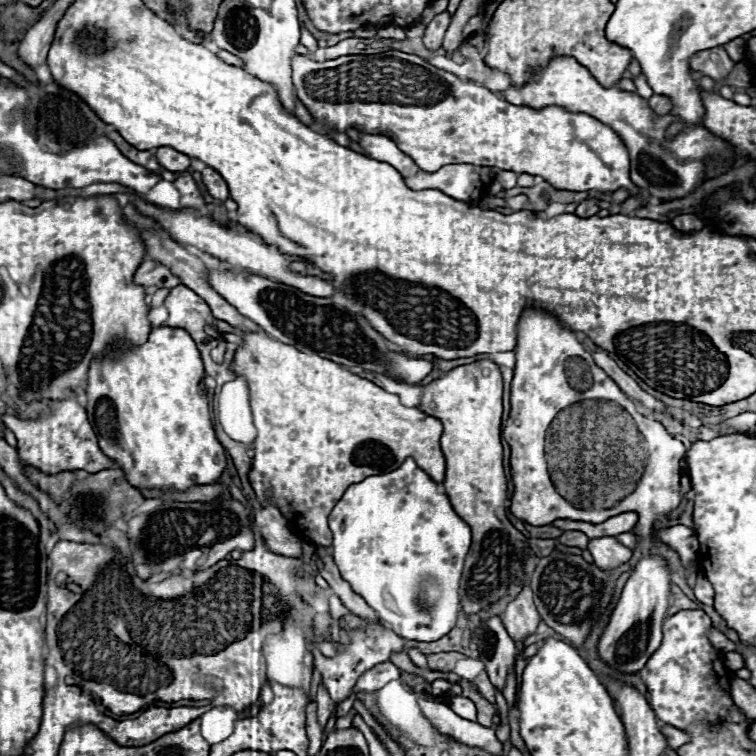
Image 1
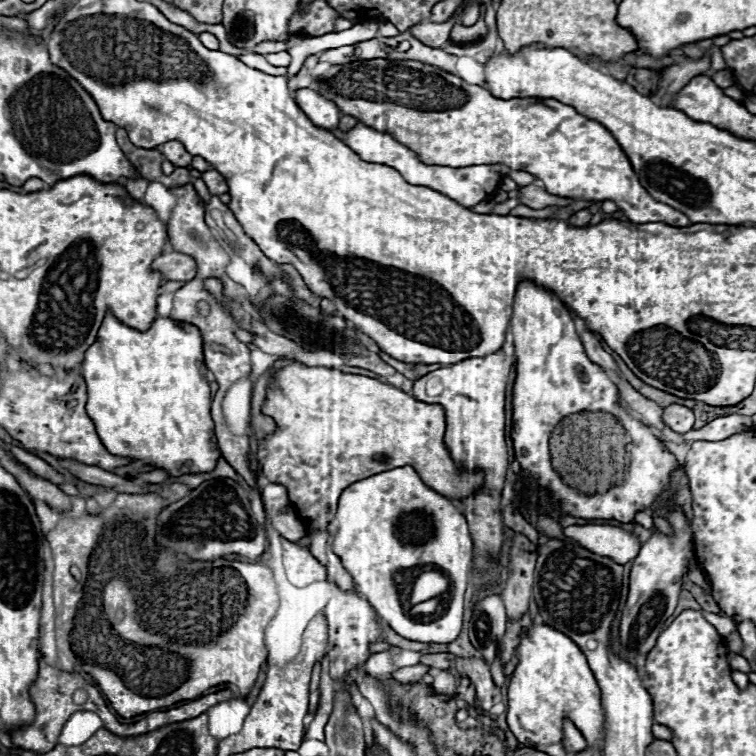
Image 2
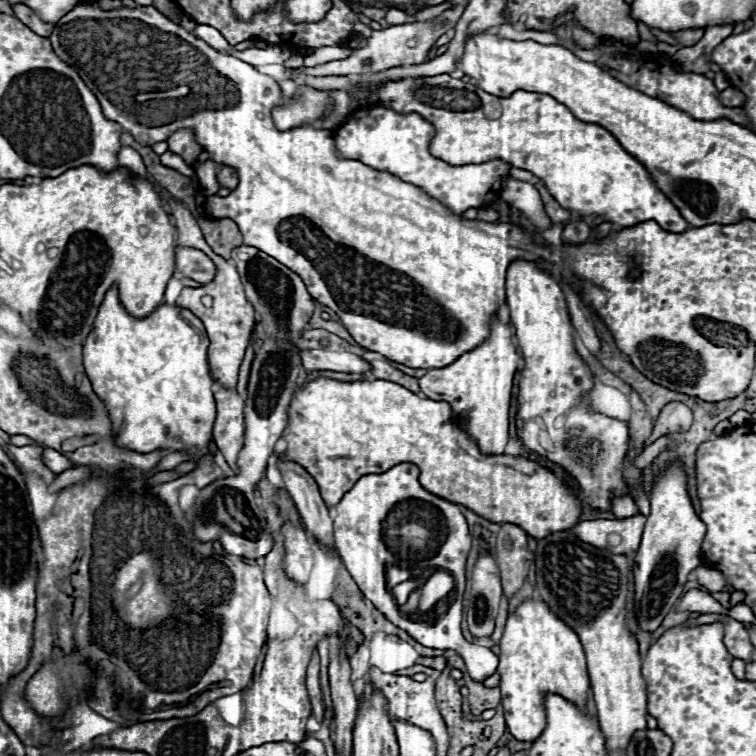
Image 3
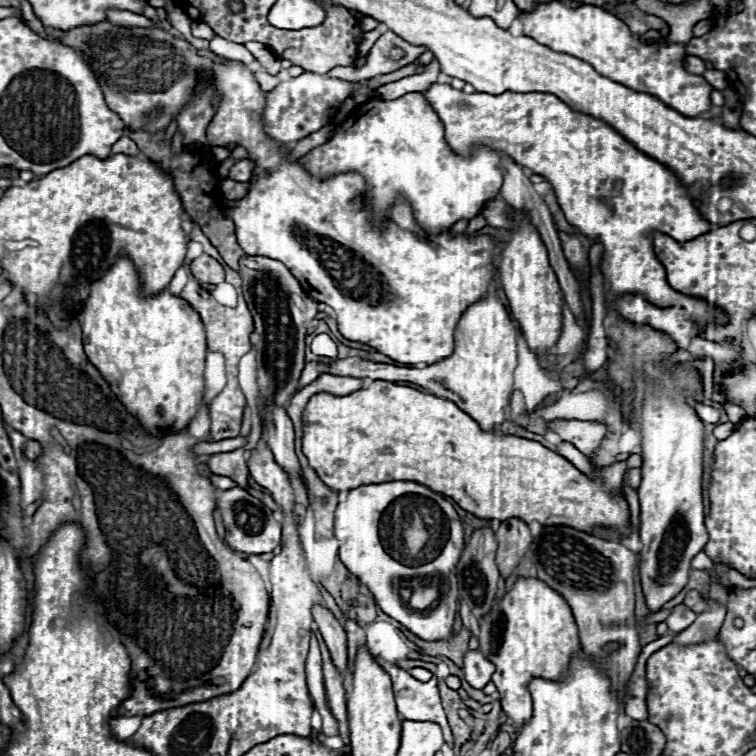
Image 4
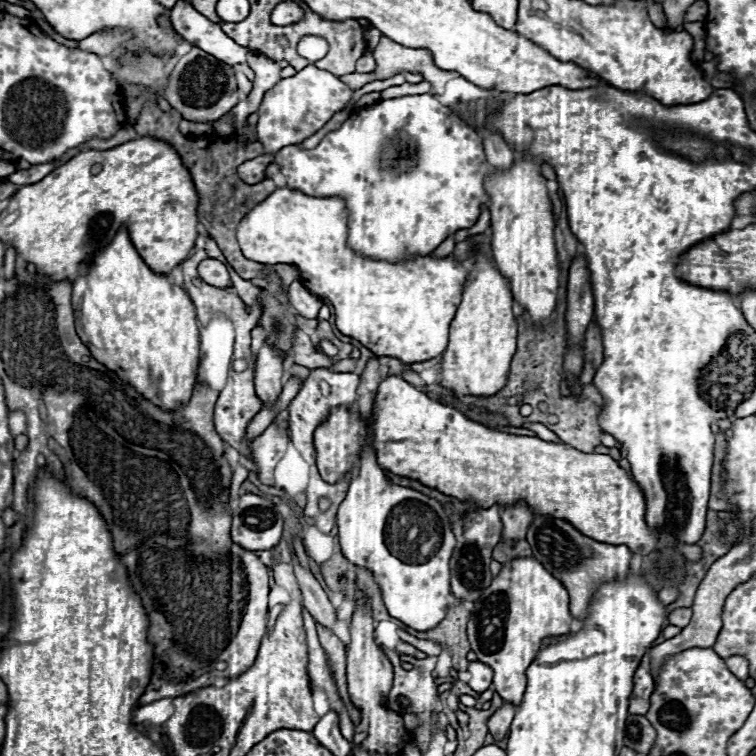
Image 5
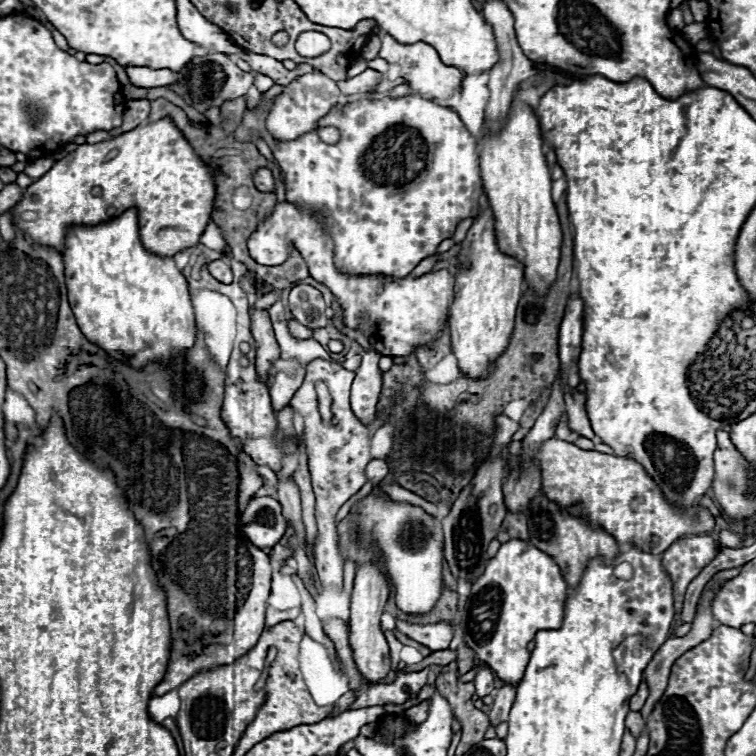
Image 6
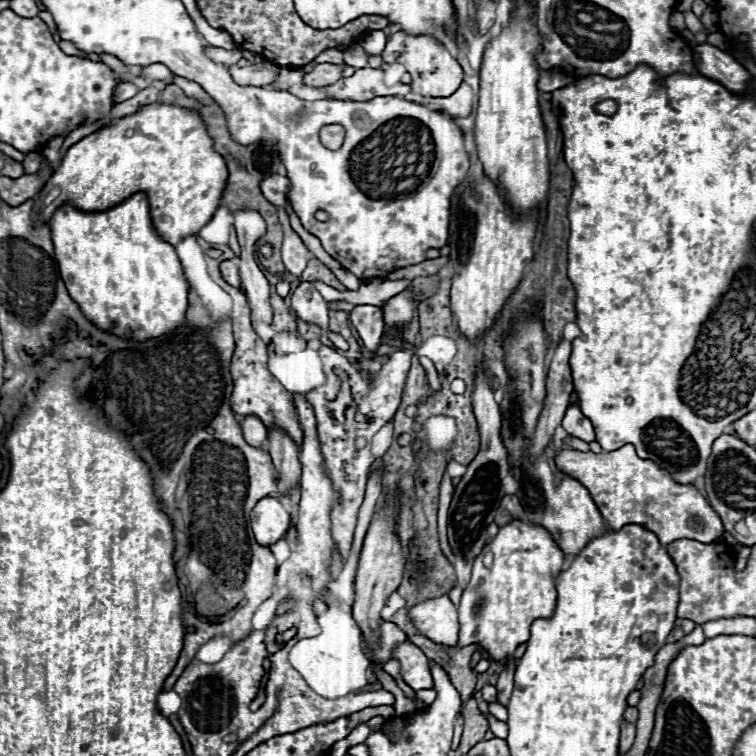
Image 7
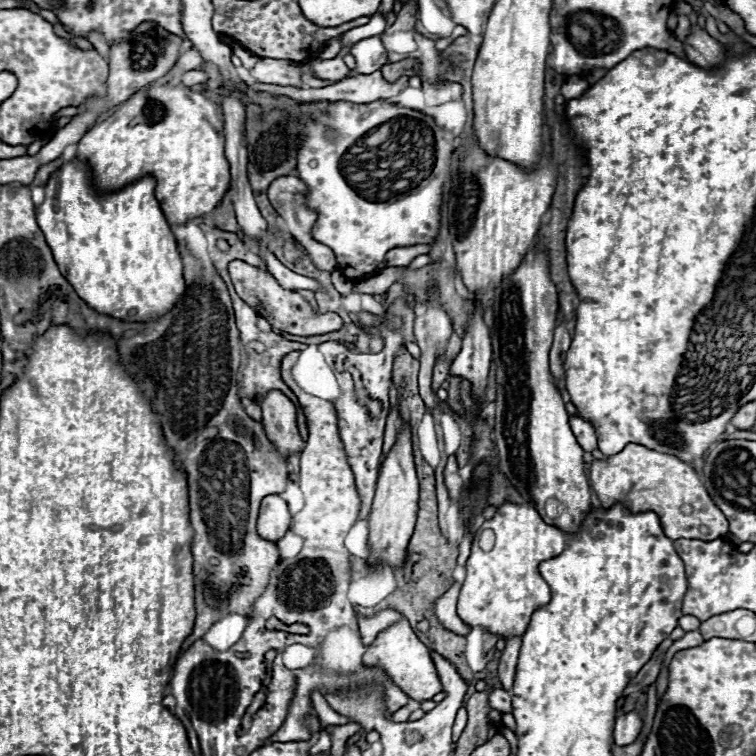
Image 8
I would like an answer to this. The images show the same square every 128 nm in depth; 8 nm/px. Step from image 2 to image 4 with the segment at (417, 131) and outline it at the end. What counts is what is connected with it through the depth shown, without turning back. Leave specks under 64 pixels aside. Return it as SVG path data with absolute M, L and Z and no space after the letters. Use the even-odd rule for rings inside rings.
M432 84L426 92L422 92L432 108L438 112L440 120L446 128L446 142L458 154L468 154L474 146L486 144L494 150L500 150L520 166L532 168L534 174L542 174L554 188L558 196L558 204L566 214L566 220L592 242L600 242L604 246L602 252L602 276L606 282L606 294L612 300L624 294L642 294L650 304L658 308L680 306L686 310L686 318L696 324L698 330L704 330L708 324L724 326L728 324L728 316L722 308L708 304L702 298L686 296L670 288L666 282L666 270L656 256L652 256L652 232L666 234L676 242L688 242L694 236L710 232L714 224L702 218L694 200L688 196L688 188L680 182L680 178L658 160L640 152L634 144L630 144L620 132L616 132L604 120L592 118L590 114L572 110L566 102L562 102L554 94L546 92L504 92L504 94L464 94L454 90L450 84Z

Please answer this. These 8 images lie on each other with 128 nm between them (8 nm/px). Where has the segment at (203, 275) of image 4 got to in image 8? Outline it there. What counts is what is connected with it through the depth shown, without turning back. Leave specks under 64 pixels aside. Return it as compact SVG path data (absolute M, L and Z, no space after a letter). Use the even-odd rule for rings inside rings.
M234 260L230 262L228 272L238 296L246 304L250 304L262 318L266 318L274 328L280 328L282 332L298 334L298 336L318 336L342 328L342 318L336 312L316 312L302 294L298 294L296 290L282 288L266 268L252 266L242 260Z

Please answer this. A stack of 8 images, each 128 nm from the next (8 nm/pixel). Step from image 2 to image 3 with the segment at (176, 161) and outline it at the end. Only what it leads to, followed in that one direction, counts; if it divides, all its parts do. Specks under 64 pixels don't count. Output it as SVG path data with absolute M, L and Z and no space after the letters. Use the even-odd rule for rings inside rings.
M180 128L168 138L168 150L174 154L180 154L186 164L194 164L196 158L202 154L202 146L194 140L194 130Z

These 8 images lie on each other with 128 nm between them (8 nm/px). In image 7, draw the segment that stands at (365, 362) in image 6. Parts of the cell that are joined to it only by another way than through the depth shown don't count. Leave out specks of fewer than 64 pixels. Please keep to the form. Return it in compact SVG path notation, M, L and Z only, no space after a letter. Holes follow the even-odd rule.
M356 306L352 312L350 312L350 320L354 324L354 328L358 330L362 342L364 342L364 348L370 350L374 356L378 352L378 346L380 346L380 338L384 334L384 316L382 316L382 310L378 306Z

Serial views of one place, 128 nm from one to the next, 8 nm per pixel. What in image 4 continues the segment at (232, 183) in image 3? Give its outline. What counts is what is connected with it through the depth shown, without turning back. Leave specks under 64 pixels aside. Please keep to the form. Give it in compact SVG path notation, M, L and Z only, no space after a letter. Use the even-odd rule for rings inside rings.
M240 160L232 166L228 178L230 180L236 180L236 182L248 182L250 176L252 176L252 170L254 170L254 160Z

